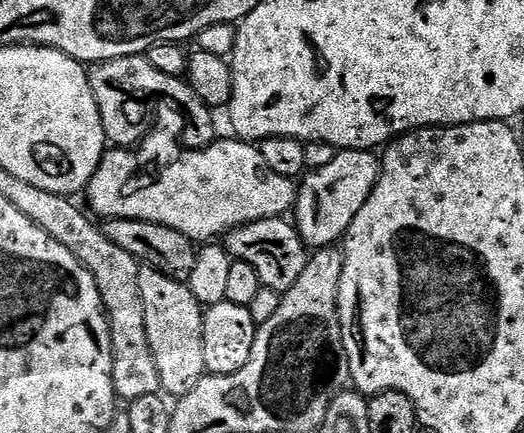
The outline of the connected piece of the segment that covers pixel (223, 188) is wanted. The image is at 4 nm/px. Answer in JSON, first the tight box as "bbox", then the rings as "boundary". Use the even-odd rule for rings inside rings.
{"bbox":[86,139,297,243],"boundary":[[[217,139],[205,149],[187,151],[183,156],[183,161],[168,167],[162,179],[156,180],[155,184],[149,186],[140,185],[132,193],[122,192],[124,161],[120,158],[120,147],[109,148],[100,161],[98,171],[94,171],[88,184],[86,196],[88,196],[89,206],[87,205],[87,208],[100,219],[117,217],[174,227],[174,231],[182,231],[182,235],[186,235],[197,243],[211,242],[221,235],[227,235],[231,229],[236,229],[239,225],[245,225],[251,221],[284,217],[287,209],[289,212],[296,204],[297,182],[291,177],[274,175],[274,171],[270,171],[270,166],[266,163],[266,159],[262,159],[260,150],[255,144],[243,139],[231,140]]]}

